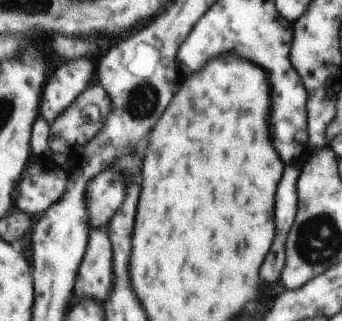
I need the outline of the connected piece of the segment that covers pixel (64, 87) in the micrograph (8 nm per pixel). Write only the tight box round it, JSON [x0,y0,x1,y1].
[40,59,94,125]

